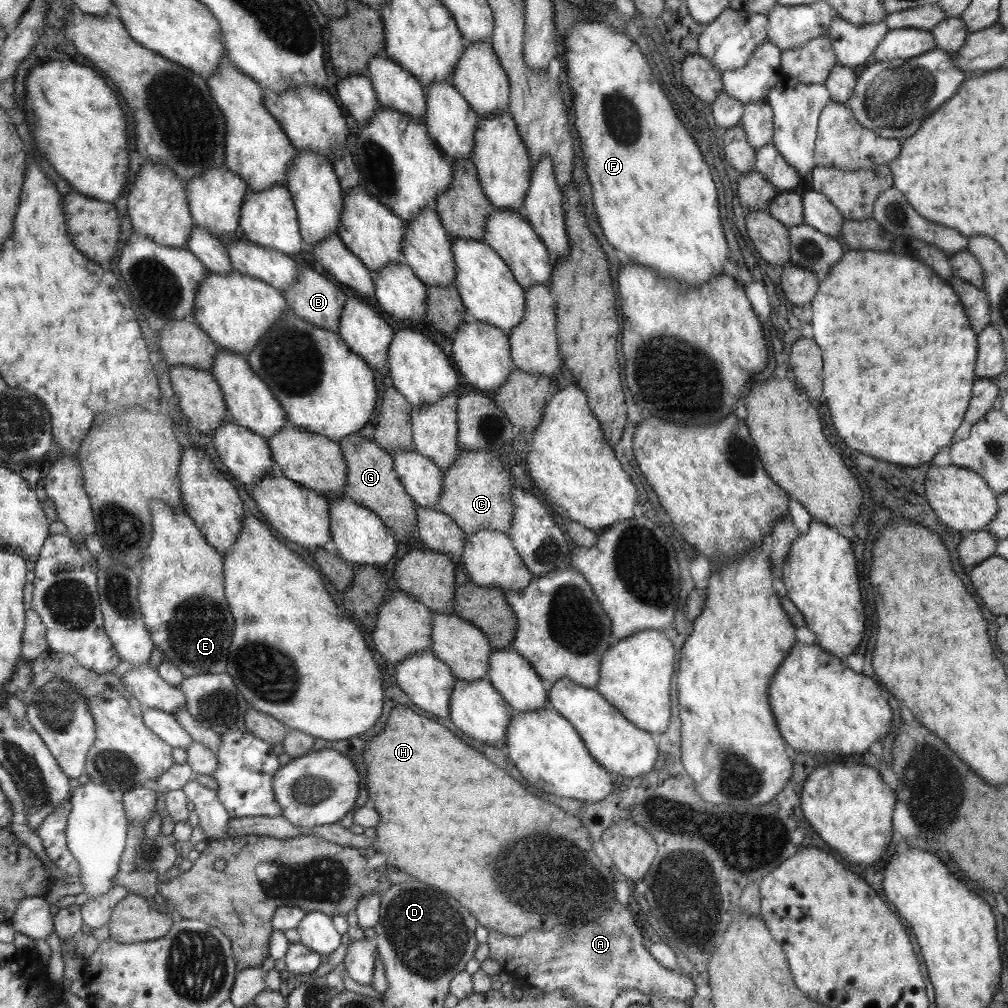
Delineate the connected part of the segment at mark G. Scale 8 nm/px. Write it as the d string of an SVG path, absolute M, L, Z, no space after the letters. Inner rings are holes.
M359 432L347 436L337 444L342 450L342 456L345 458L347 468L345 497L353 501L354 504L369 509L370 513L383 516L383 520L387 520L387 528L391 528L395 534L399 534L399 536L411 536L415 532L415 515L416 520L418 519L416 506L412 500L413 498L406 492L398 478L398 474L394 468L393 456L387 453L382 446L374 444L371 440L367 440L365 436L361 436Z

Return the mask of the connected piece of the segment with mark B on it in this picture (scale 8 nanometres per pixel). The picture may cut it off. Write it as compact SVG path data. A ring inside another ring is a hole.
M303 267L298 282L287 287L283 296L295 316L315 327L338 332L345 296L317 271Z

